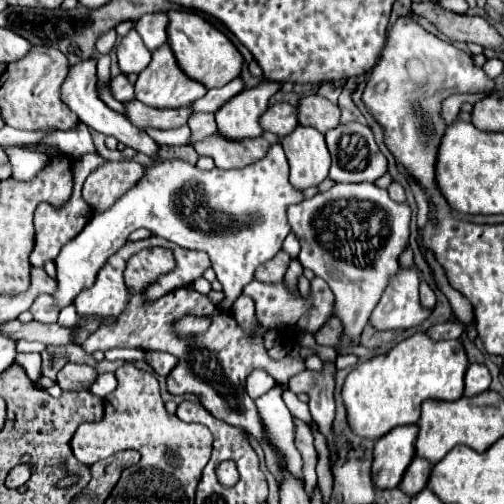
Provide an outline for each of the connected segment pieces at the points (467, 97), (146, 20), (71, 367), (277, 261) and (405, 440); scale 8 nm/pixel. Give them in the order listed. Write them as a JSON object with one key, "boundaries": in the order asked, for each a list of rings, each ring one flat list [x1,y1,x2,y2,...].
{"boundaries":[[[486,93,454,94,452,97,448,97,448,99,444,101,444,107,442,107,442,115,444,115,446,123,450,125,450,123,458,117,460,105,466,102,474,105,476,101,480,101,480,99,484,99,484,97,486,97]],[[150,13,146,17,140,17,136,23,138,33,142,35,146,47,150,51,158,49,162,43,166,43,168,39,168,15,166,13]],[[66,363,60,371,58,371,58,385,62,387,62,391,80,391,80,389,88,389,88,385,96,379,96,371,88,365,76,365,76,363]],[[278,251,274,259,264,263,262,267,258,267,256,279,258,281,282,281,284,273,288,269,288,263,290,263,290,255,286,251]],[[402,425,380,437,374,447,374,483,382,489,398,487,406,467,416,457,418,425]]]}

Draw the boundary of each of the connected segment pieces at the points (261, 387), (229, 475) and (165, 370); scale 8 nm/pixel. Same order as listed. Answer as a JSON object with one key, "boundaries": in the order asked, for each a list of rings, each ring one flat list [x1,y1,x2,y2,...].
{"boundaries":[[[262,369,252,371,252,373,248,375,248,379,246,379,246,391,248,391,248,395,250,395,252,399,256,399,256,397,260,397,262,393,270,391,274,385,276,385,274,377,272,377,270,373,262,371]],[[232,460,223,461,216,469,218,480,225,487,232,487,240,479,236,462]],[[146,351,144,361,158,373,158,375,168,375,178,363,178,359,170,353,162,353,162,351]]]}

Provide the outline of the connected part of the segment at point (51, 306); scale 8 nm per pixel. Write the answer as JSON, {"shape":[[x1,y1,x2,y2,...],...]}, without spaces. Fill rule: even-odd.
{"shape":[[42,295,42,297,38,297,38,301,34,301,34,305,30,307,30,311,32,311,34,319,40,321,40,323,56,323,60,307,58,307,58,303,56,303,54,297]]}

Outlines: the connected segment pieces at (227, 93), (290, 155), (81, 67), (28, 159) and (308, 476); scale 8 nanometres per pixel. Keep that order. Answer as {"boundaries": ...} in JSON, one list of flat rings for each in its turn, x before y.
{"boundaries":[[[236,77,234,81,230,81,228,85,220,87,220,89,210,89,202,99,198,99,192,109,194,113,216,113,224,103,228,103,232,97,236,97,240,91,244,89,244,81,240,77]],[[298,125,298,129,280,139,280,145,290,165,290,183,296,189,304,191,328,177,330,153,320,131]],[[90,59,90,61,82,61,74,67,70,67,68,71,68,77,62,85,62,101,80,117,82,123,86,123,88,127,104,133,104,135,112,135,116,137,120,143,140,151,140,153,146,153,150,157,156,157,156,151,158,151,158,145,152,137,146,135,146,131,134,127,124,115,120,113,114,113,108,105,102,105,102,99,96,95,96,59]],[[10,149,6,151,6,155,10,157,12,163,12,171,14,171,12,177,18,181,30,181,48,163,48,157,44,153,32,153,32,151,20,153,18,149]],[[300,419,296,421,296,447,302,453,304,459,304,489,306,495,312,497,314,489,316,489,316,449,314,449,314,437,312,431,306,423,302,423]]]}

